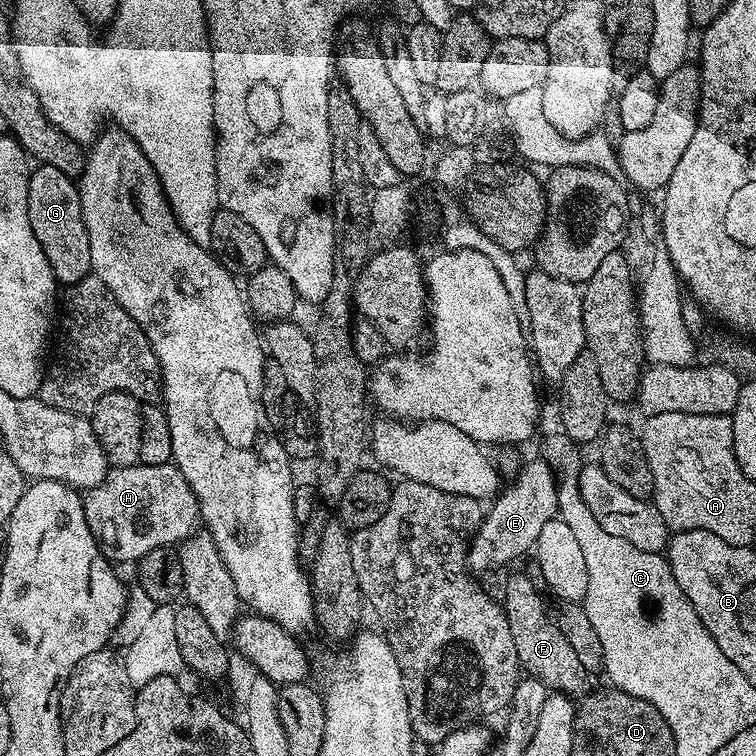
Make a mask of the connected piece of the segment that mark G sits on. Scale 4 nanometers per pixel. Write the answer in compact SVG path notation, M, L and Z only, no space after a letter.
M49 164L33 167L28 178L28 213L30 230L34 230L34 238L38 238L38 246L42 246L42 254L46 254L46 262L50 262L57 281L67 286L90 275L90 238L82 218L77 181Z

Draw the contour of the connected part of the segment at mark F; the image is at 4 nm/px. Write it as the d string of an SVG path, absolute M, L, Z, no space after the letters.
M512 576L504 584L502 607L506 614L506 622L510 622L510 635L514 638L514 650L518 650L518 662L521 669L531 679L540 680L553 693L573 698L579 697L589 687L587 684L588 680L590 680L590 673L582 666L582 662L578 662L578 654L574 654L574 649L571 648L570 642L566 642L566 634L562 634L562 630L558 630L553 613L550 608L548 612L543 598L540 597L541 589L538 587L537 581L533 580L528 576Z

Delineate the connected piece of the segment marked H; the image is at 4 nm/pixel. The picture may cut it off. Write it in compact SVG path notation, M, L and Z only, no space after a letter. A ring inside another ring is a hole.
M172 462L162 466L146 466L139 463L128 468L113 467L108 473L108 478L97 488L83 493L82 501L86 522L100 544L100 549L112 562L138 562L143 556L150 554L150 550L179 545L181 540L193 535L201 523L200 503L196 501L186 478L182 478L179 468Z

